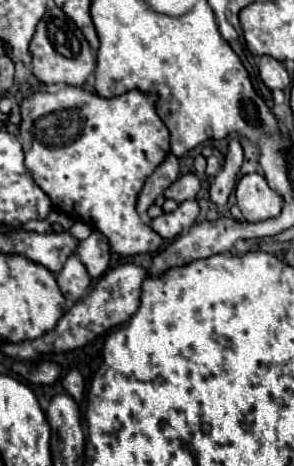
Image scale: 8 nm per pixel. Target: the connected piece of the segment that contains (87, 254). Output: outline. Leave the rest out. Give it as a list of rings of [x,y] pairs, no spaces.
[[[92,230],[86,240],[78,242],[76,254],[92,278],[100,278],[110,264],[110,244],[98,230]]]

